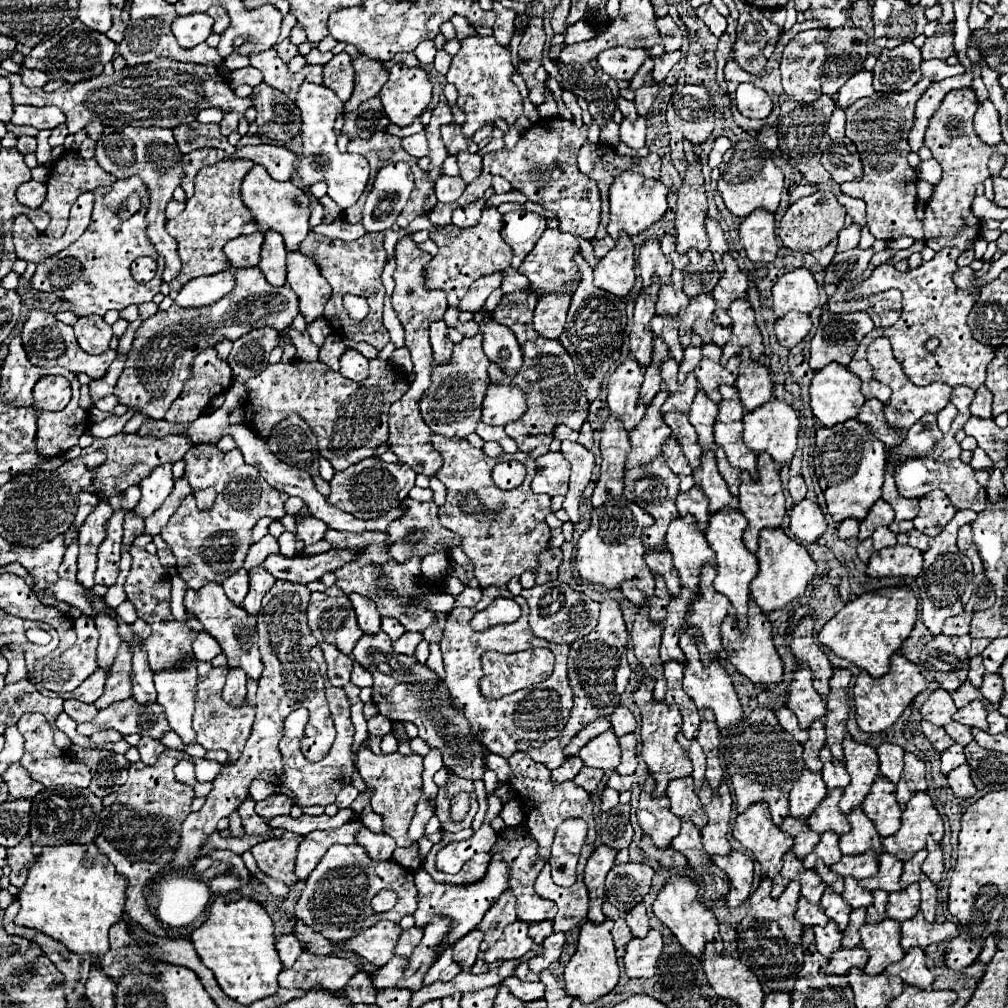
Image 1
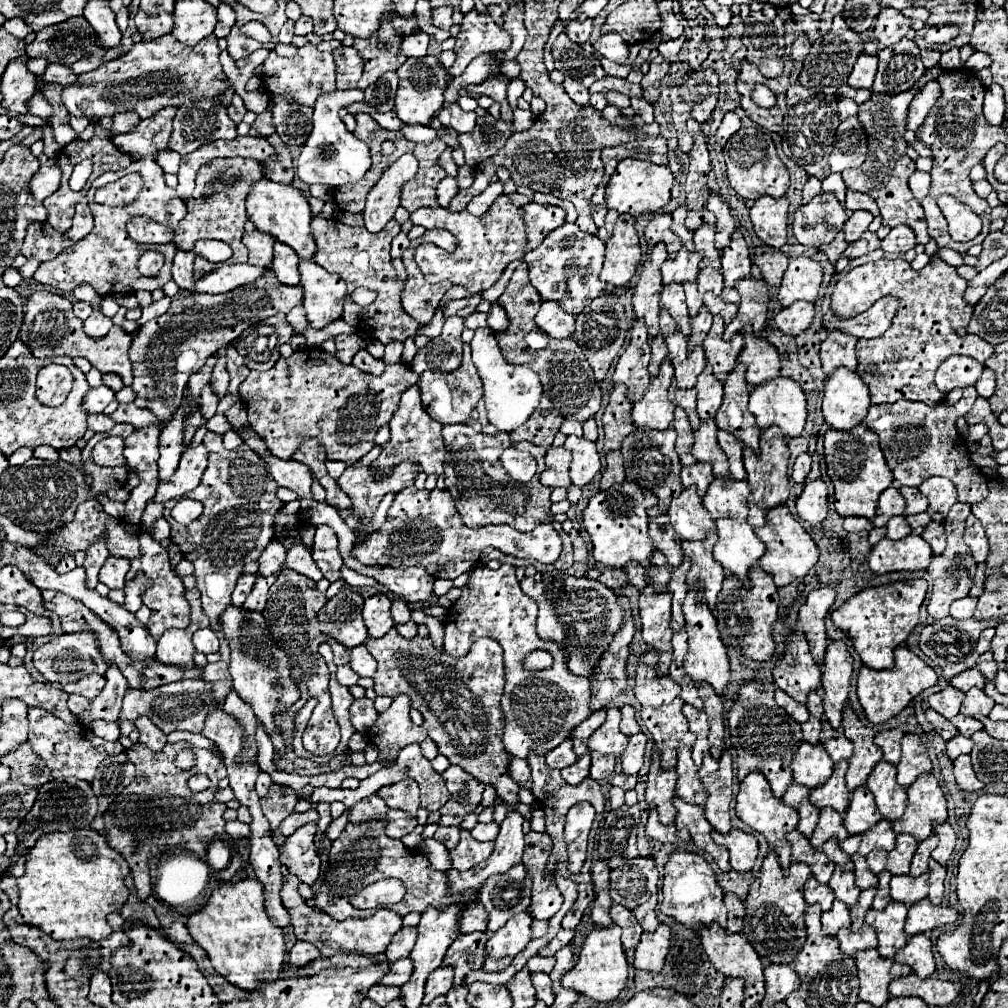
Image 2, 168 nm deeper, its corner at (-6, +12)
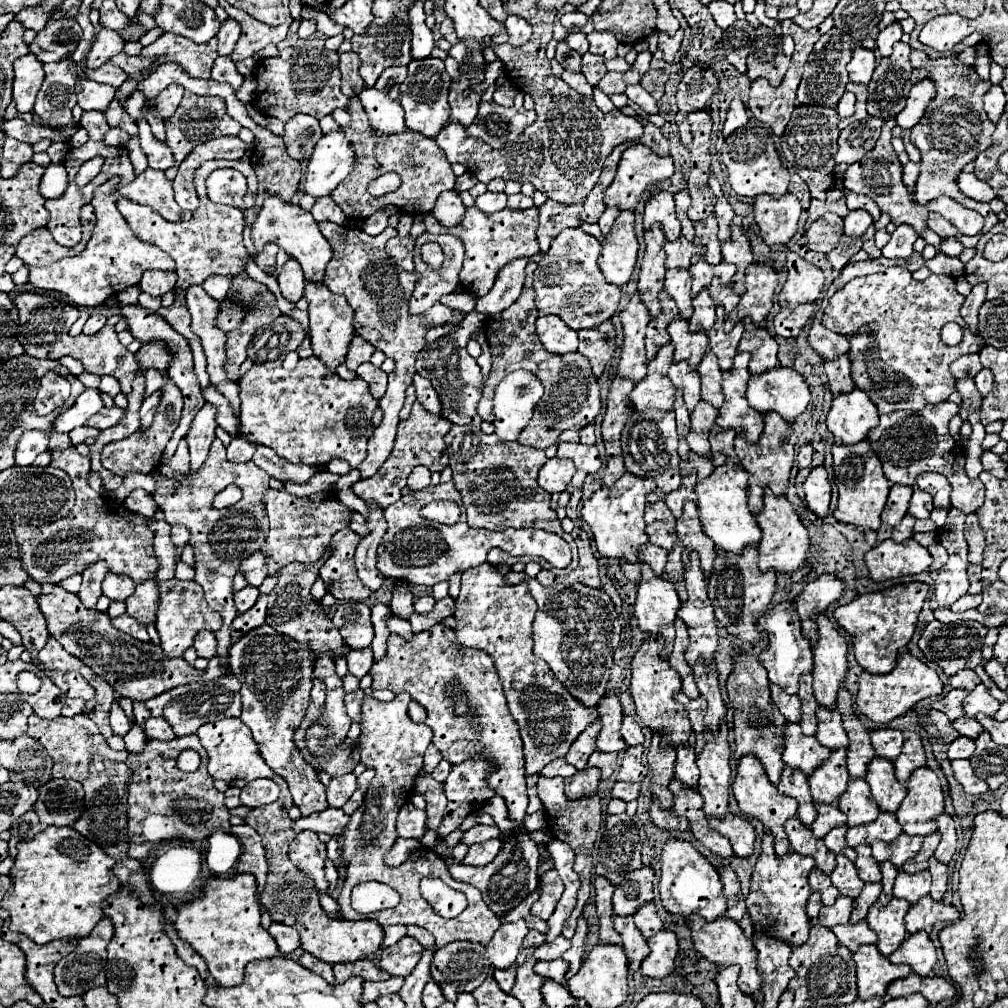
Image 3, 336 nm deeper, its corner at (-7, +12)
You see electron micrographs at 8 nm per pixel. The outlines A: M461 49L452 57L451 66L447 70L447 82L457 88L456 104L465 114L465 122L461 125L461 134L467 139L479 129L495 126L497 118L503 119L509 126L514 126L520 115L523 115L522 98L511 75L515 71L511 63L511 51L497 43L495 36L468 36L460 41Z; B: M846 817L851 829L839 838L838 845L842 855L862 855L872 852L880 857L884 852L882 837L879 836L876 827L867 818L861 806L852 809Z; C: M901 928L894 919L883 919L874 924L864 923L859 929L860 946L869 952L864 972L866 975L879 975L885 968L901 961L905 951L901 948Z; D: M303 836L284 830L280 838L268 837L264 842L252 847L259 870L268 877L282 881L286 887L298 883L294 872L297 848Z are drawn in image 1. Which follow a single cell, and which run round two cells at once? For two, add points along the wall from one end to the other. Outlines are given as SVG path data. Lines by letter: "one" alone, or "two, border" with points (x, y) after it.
A: one
B: one
C: one
D: one

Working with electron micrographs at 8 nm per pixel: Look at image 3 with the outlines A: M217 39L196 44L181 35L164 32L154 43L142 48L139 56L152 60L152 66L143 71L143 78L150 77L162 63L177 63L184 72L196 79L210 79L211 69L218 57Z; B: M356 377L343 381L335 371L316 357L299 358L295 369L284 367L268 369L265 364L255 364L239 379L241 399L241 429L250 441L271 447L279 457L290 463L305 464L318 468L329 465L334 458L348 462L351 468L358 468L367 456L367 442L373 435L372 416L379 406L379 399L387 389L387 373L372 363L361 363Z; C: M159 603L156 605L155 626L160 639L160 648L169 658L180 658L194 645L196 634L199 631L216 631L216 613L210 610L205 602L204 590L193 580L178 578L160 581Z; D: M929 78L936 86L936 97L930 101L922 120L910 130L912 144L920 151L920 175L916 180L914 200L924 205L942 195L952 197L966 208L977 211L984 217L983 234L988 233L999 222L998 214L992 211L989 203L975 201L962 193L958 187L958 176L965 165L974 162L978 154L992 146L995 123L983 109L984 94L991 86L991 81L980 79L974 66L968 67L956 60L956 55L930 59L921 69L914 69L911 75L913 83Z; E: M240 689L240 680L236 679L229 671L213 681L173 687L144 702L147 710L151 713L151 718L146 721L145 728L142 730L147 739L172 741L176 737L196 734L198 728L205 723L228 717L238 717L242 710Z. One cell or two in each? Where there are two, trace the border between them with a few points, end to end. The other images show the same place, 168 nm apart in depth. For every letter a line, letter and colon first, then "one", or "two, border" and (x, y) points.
A: one
B: two, border (357, 377), (367, 384), (369, 391), (378, 400)
C: one
D: one
E: two, border (151, 718), (162, 717), (176, 736)

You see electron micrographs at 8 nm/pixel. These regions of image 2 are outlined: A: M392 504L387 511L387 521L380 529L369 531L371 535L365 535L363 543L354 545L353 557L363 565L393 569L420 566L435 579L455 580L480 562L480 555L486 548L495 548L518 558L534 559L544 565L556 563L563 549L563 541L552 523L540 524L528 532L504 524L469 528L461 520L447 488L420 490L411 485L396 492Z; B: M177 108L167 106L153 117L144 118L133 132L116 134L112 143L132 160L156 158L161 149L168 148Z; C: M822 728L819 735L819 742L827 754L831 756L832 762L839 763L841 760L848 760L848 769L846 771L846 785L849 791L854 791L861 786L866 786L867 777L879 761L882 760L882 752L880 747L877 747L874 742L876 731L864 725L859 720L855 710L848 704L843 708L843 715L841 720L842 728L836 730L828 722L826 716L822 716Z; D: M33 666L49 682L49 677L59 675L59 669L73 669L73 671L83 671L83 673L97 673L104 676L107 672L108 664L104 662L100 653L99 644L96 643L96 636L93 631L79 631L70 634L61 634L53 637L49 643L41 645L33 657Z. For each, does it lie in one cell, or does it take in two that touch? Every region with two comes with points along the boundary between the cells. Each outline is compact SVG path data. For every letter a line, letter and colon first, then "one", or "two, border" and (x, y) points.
A: one
B: one
C: two, border (841, 729), (841, 732), (852, 744), (852, 754), (847, 759)
D: one

